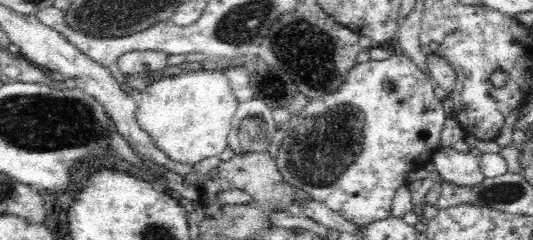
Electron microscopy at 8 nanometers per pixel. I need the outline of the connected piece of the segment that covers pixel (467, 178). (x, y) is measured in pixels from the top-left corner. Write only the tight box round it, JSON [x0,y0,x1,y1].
[430,147,484,186]

